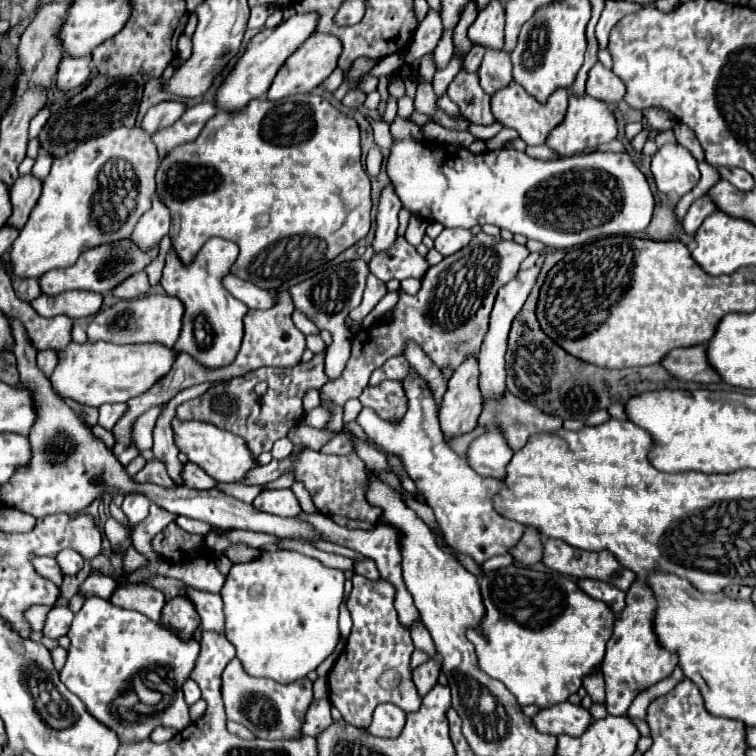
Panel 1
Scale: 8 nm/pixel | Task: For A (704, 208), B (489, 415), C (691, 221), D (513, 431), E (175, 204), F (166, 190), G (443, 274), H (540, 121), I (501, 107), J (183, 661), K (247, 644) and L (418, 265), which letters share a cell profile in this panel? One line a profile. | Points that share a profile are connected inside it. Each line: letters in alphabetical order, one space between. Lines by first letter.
A C
B D
E F
G
H I
J
K
L

